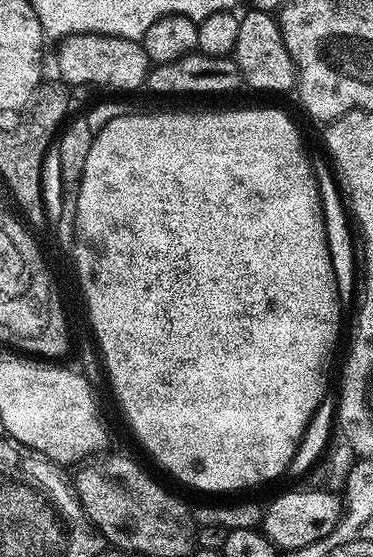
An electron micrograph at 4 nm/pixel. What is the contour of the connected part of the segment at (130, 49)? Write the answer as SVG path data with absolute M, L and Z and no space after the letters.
M88 33L69 37L59 48L56 68L68 84L97 84L100 88L113 88L116 92L132 92L147 85L150 61L141 41Z

